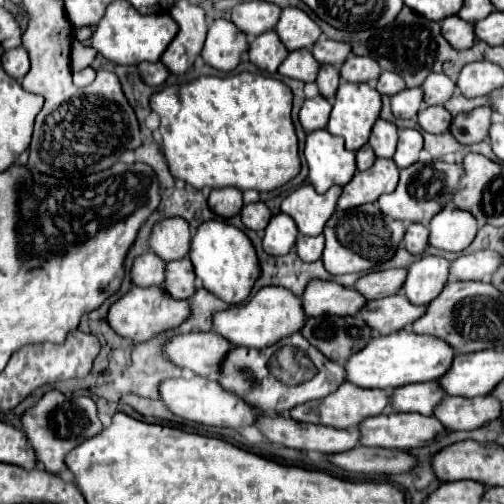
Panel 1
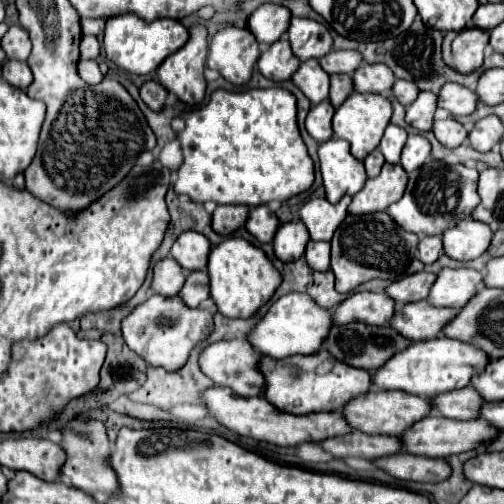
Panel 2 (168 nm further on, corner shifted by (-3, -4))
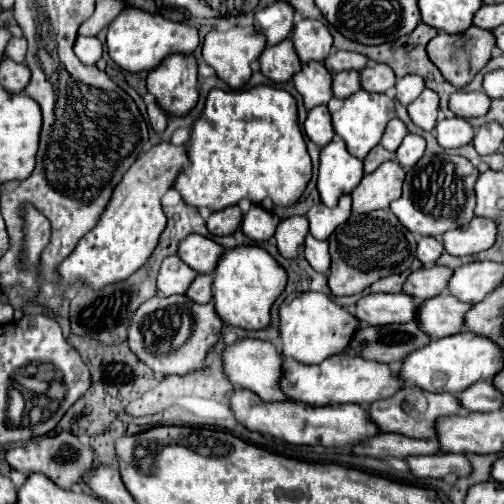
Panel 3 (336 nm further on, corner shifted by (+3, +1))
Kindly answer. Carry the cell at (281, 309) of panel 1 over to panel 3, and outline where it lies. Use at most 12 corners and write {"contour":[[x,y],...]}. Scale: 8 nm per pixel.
{"contour":[[320,292],[286,296],[282,356],[318,364],[358,320]]}

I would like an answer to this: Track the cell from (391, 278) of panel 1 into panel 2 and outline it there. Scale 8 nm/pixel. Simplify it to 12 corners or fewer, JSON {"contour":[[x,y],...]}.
{"contour":[[436,273],[406,275],[386,289],[398,305],[428,297]]}

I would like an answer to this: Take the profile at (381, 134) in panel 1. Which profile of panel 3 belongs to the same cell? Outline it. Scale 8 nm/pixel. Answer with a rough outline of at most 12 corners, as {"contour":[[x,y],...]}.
{"contour":[[398,118],[388,122],[380,144],[396,152],[408,134]]}

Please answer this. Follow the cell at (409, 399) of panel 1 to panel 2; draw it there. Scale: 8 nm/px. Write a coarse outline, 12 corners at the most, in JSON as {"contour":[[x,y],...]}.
{"contour":[[472,387],[432,397],[450,419],[476,419],[484,399]]}

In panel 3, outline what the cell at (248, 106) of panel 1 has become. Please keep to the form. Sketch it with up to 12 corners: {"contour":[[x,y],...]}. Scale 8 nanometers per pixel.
{"contour":[[210,90],[174,188],[290,206],[312,176],[296,100]]}

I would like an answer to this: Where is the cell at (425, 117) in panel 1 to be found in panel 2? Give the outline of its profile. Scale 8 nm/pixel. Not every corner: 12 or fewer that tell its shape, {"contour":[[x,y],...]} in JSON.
{"contour":[[456,119],[434,121],[436,139],[448,147],[460,147],[468,131]]}

